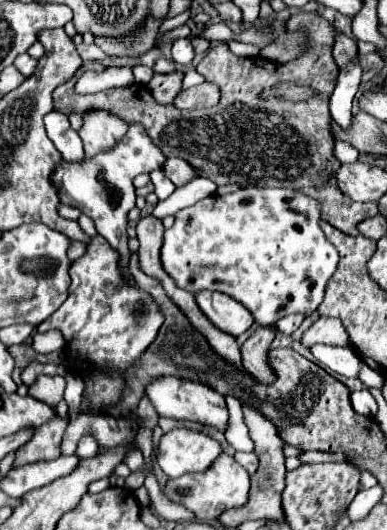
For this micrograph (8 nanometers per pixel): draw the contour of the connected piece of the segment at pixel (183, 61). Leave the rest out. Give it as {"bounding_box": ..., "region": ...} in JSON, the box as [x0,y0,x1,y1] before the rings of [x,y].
{"bounding_box":[172,38,194,66],"region":[[[182,38],[182,40],[176,40],[172,44],[172,60],[180,66],[188,66],[192,60],[194,60],[194,48],[190,44],[188,38]]]}

